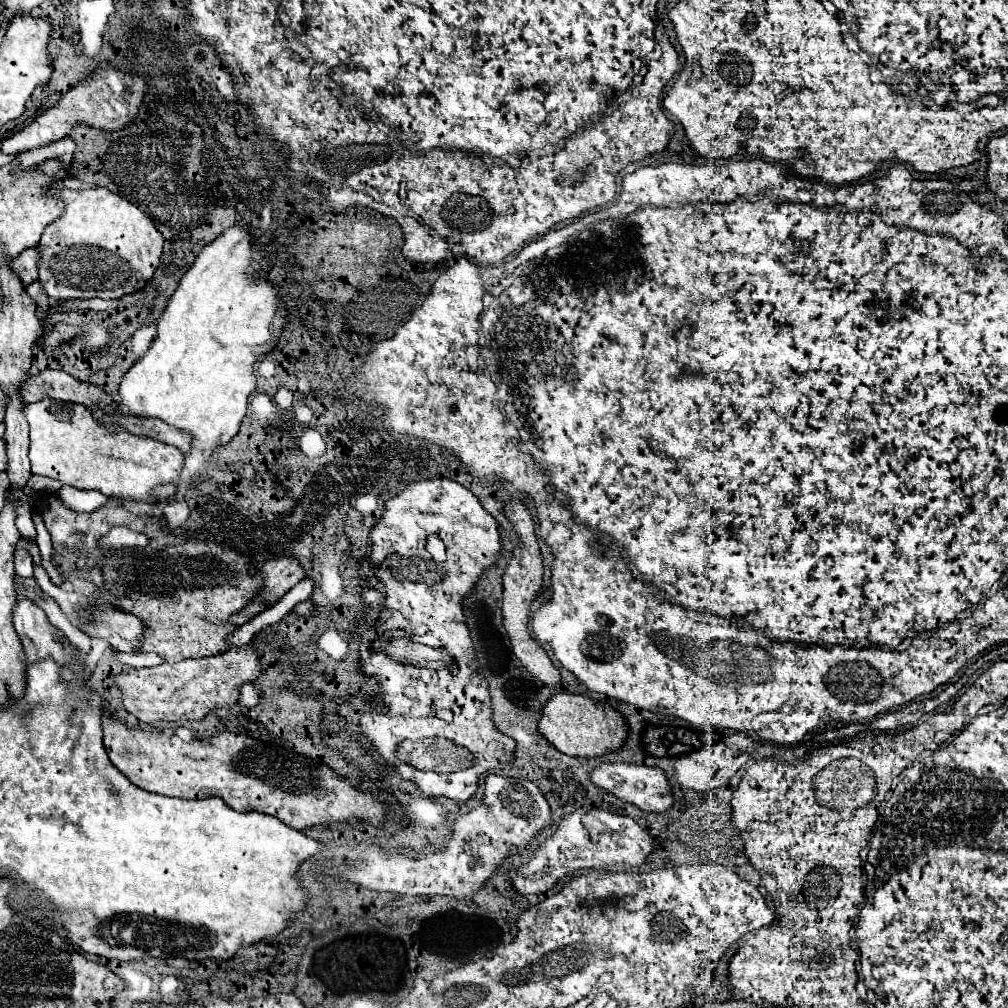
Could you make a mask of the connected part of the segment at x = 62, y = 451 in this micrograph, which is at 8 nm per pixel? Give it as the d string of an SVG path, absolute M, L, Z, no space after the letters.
M45 397L25 405L23 413L31 429L29 459L35 475L45 475L77 489L97 489L107 497L129 501L153 501L151 493L157 485L179 481L183 453L177 447L137 437L123 429L109 433L83 405Z

